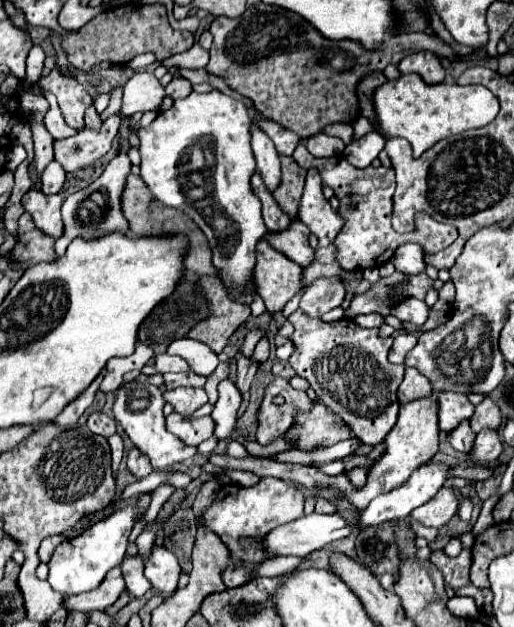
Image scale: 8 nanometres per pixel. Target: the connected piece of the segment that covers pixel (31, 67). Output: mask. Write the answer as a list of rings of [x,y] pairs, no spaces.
[[[35,45],[27,57],[27,75],[25,75],[27,83],[39,81],[39,77],[43,75],[43,61],[45,61],[45,53],[39,45]]]

